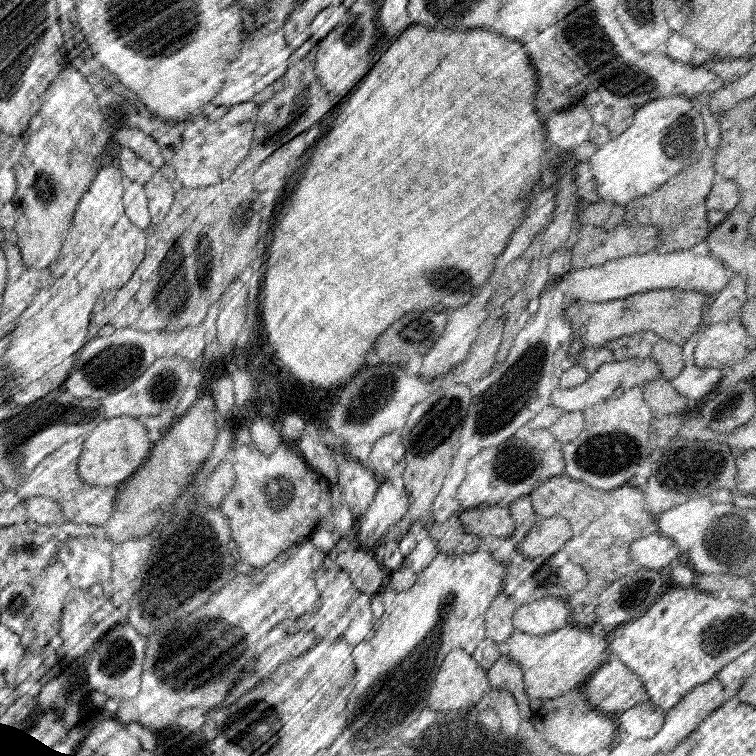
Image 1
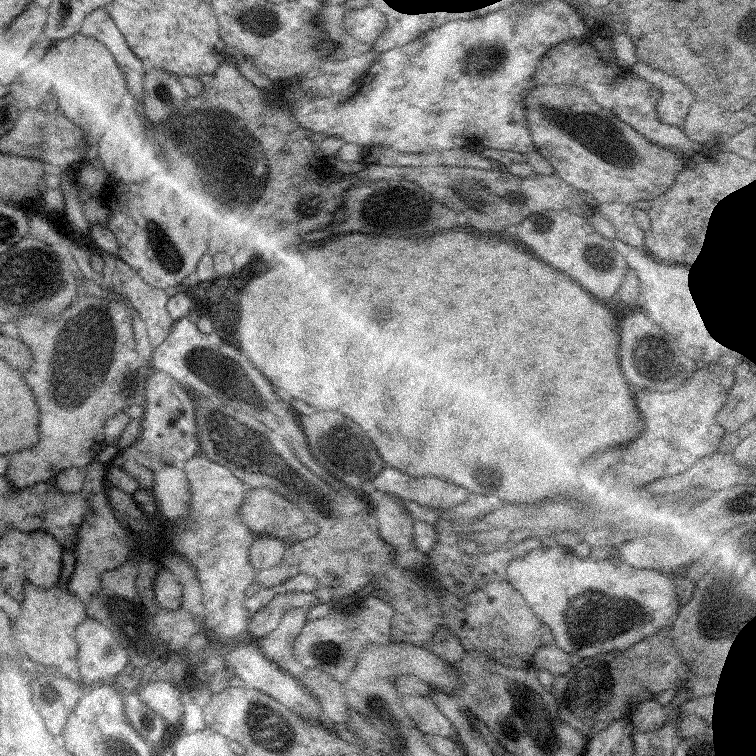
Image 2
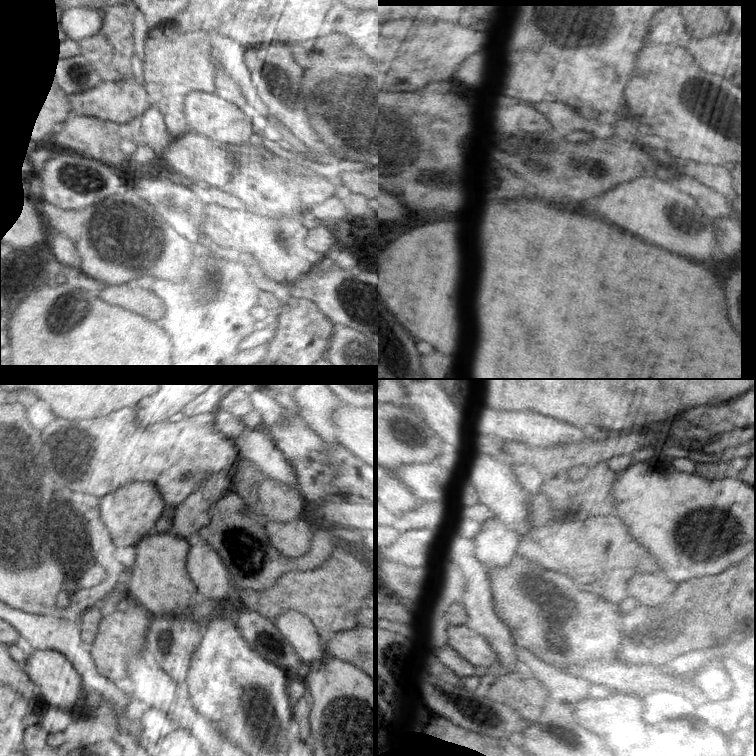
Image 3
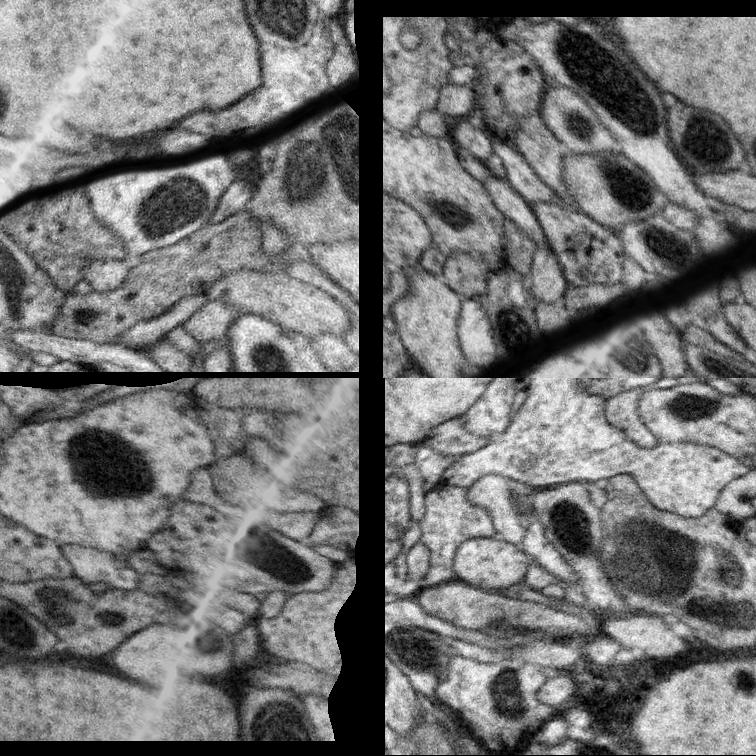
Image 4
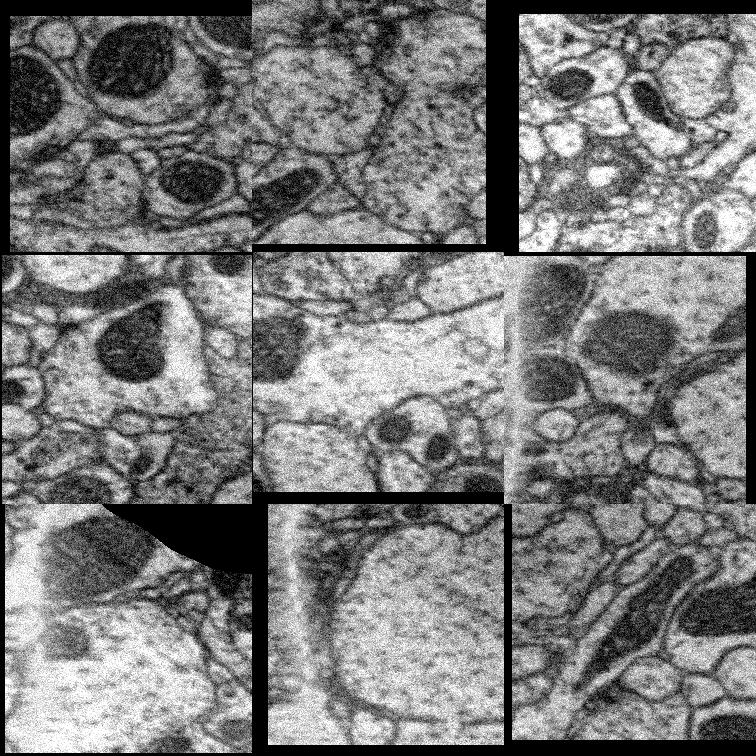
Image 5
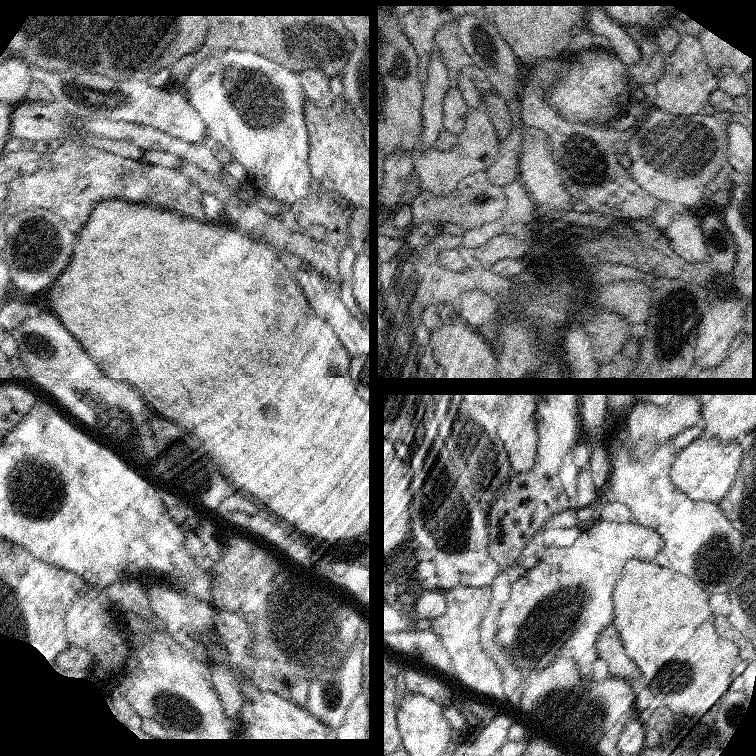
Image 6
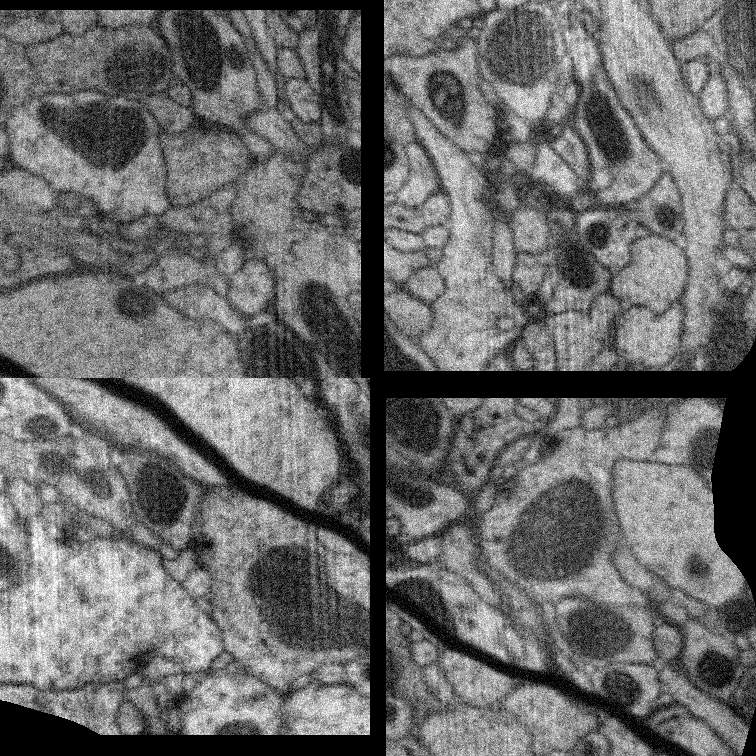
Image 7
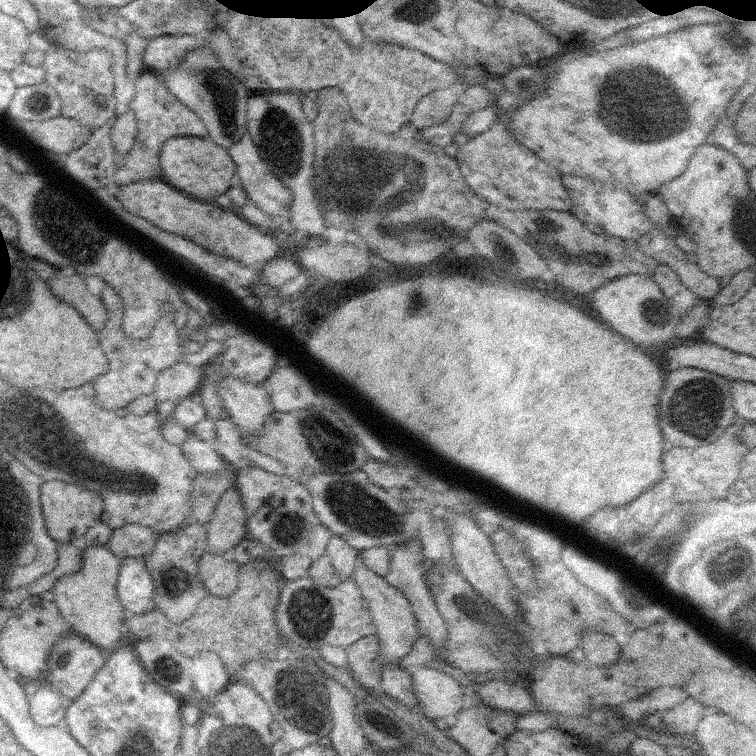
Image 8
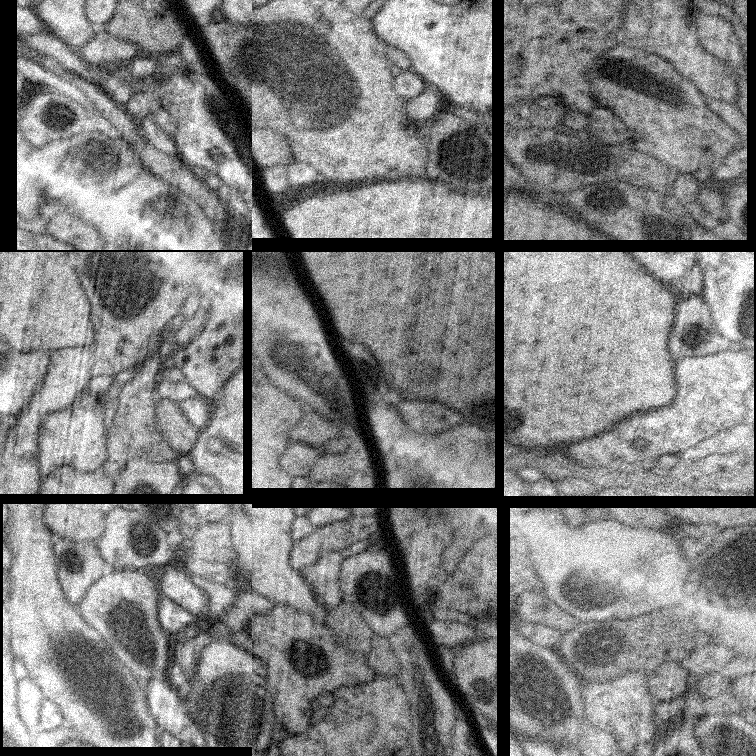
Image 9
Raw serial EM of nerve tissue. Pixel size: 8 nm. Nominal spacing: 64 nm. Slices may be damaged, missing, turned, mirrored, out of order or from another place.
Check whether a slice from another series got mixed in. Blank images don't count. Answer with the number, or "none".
5

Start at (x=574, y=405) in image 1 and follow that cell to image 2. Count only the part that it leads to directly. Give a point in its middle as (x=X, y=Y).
(x=371, y=692)

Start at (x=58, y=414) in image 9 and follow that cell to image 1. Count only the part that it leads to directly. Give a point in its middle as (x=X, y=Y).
(x=459, y=682)

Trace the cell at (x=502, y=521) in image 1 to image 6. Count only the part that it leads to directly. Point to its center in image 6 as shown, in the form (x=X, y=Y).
(x=609, y=329)

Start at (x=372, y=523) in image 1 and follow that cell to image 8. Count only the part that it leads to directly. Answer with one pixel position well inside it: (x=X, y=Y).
(x=248, y=404)

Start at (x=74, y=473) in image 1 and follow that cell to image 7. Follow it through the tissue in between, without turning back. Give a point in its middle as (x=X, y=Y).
(x=474, y=743)

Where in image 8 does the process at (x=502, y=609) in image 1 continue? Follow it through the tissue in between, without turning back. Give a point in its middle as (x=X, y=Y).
(x=130, y=541)

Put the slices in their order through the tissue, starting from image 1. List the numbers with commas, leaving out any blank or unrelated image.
1, 8, 4, 3, 6, 2, 7, 9

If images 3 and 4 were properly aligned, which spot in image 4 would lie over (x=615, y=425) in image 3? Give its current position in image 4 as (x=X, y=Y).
(x=113, y=134)

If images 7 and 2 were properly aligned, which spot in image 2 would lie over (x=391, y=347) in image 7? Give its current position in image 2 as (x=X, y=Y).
(x=276, y=482)

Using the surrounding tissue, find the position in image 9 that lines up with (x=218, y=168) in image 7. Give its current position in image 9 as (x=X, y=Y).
(x=470, y=575)

